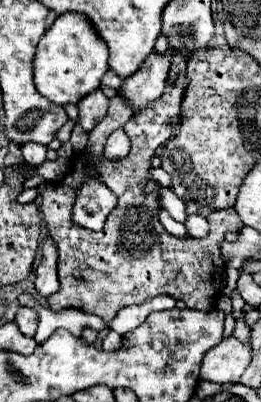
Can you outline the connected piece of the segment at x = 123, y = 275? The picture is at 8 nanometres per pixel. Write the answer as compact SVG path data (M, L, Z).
M173 54L169 82L161 98L145 110L137 112L125 124L125 132L131 138L131 152L119 162L101 160L97 164L101 180L119 198L119 204L105 220L101 232L93 232L71 222L73 200L79 184L83 182L83 168L79 164L73 166L63 180L41 182L37 186L47 228L59 248L57 268L61 288L47 298L53 312L73 308L87 314L95 314L103 318L105 324L109 324L119 308L143 304L157 296L171 296L175 300L183 300L187 308L201 312L215 310L225 282L225 272L221 268L227 268L221 254L221 242L225 242L227 232L239 232L245 226L239 220L237 210L229 208L211 214L211 230L207 238L177 238L169 234L157 218L157 210L161 208L157 192L145 190L155 150L173 136L175 126L179 124L179 104L187 86L185 68L187 58L183 58L181 54Z

